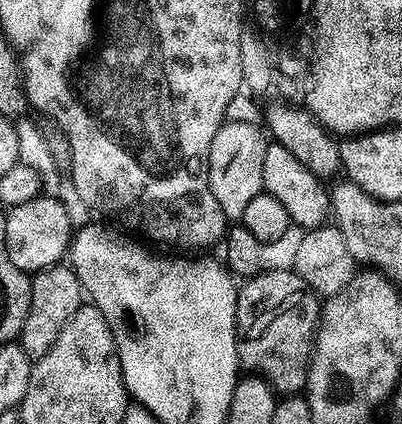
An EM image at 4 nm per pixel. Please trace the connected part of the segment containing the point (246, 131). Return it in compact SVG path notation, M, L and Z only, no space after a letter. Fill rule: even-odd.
M227 120L219 127L217 136L213 136L213 144L207 157L209 188L213 192L213 200L221 204L221 212L228 220L242 219L249 200L264 193L263 173L269 138L262 129L260 130L251 122Z

